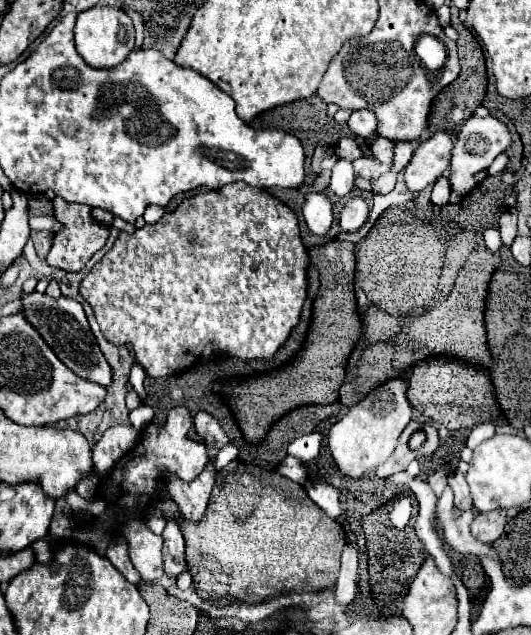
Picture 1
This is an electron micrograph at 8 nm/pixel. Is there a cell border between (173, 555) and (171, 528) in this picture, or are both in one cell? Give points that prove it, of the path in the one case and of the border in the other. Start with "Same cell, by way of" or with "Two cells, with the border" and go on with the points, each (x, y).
Same cell, by way of (174, 542)

